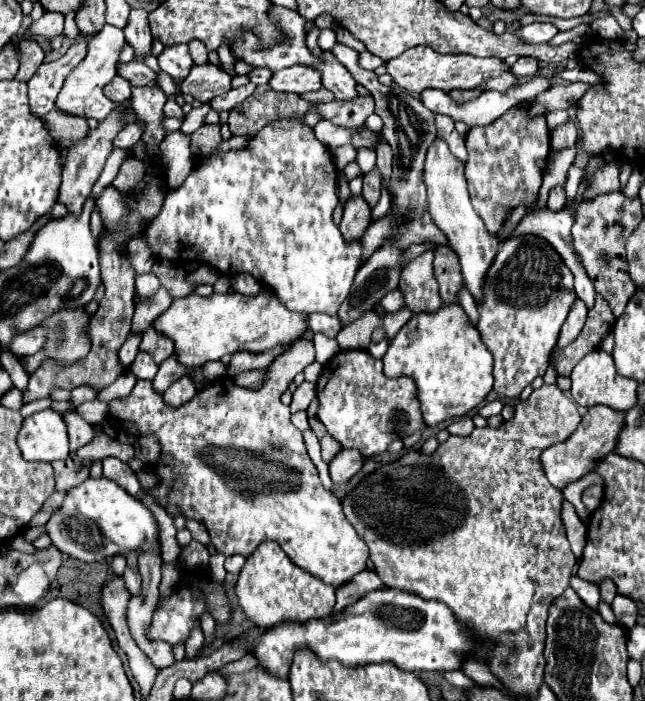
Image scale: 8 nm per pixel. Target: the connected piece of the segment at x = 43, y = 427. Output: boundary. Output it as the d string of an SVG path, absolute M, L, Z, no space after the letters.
M44 409L24 419L18 433L18 447L26 461L52 463L56 459L66 459L70 455L70 447L62 415L52 409Z

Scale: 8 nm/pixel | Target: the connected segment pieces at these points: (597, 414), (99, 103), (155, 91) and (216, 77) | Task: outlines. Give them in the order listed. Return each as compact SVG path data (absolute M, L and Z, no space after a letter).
M596 405L596 407L588 409L588 413L582 417L576 433L572 433L572 437L568 437L568 441L558 443L558 445L550 445L540 455L540 463L542 463L542 469L546 473L546 479L556 489L564 489L566 483L590 473L594 469L592 461L602 459L608 451L614 449L618 435L624 429L624 417L626 417L626 413L618 413L614 409L608 409L606 405Z
M104 25L104 29L100 33L96 33L96 37L90 39L88 55L66 77L64 87L56 99L56 109L60 109L62 113L68 113L68 115L74 115L74 117L84 117L84 119L94 117L96 121L104 121L108 117L108 113L112 113L119 106L119 103L110 101L102 93L102 89L116 75L116 61L122 53L122 47L124 47L122 29L116 29L112 25Z
M158 85L152 87L132 87L132 109L136 117L146 123L142 141L146 145L158 145L166 131L162 129L162 107L166 103L166 95Z
M206 63L206 65L194 65L188 77L182 81L180 89L184 95L192 95L194 99L206 103L216 95L230 91L230 81L232 75L228 75L224 69L212 63Z

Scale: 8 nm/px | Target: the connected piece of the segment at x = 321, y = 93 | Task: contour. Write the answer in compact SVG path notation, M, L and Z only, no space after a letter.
M318 89L318 91L312 91L312 93L304 93L304 101L310 101L310 103L328 103L332 101L332 91L328 89Z

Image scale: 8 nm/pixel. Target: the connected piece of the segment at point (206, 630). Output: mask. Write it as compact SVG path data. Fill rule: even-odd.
M209 611L202 615L201 627L205 636L204 645L211 644L214 637L215 621Z

